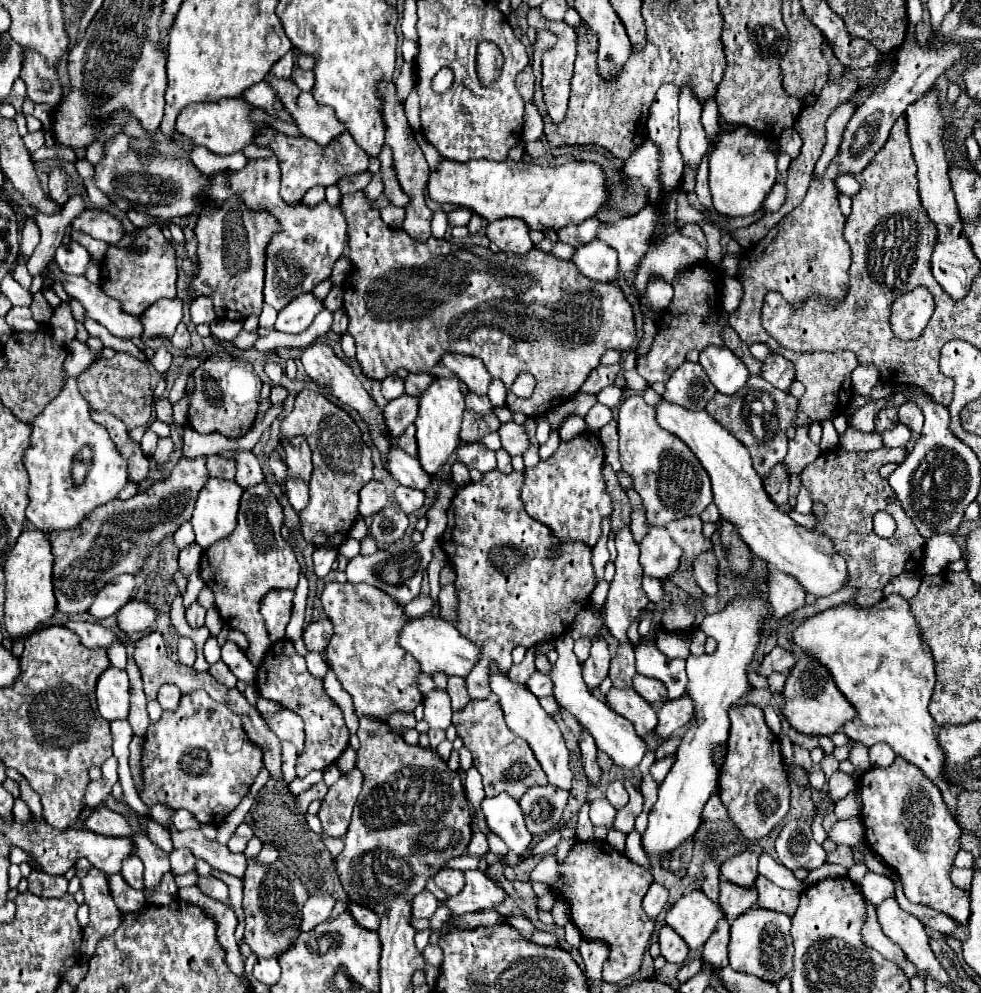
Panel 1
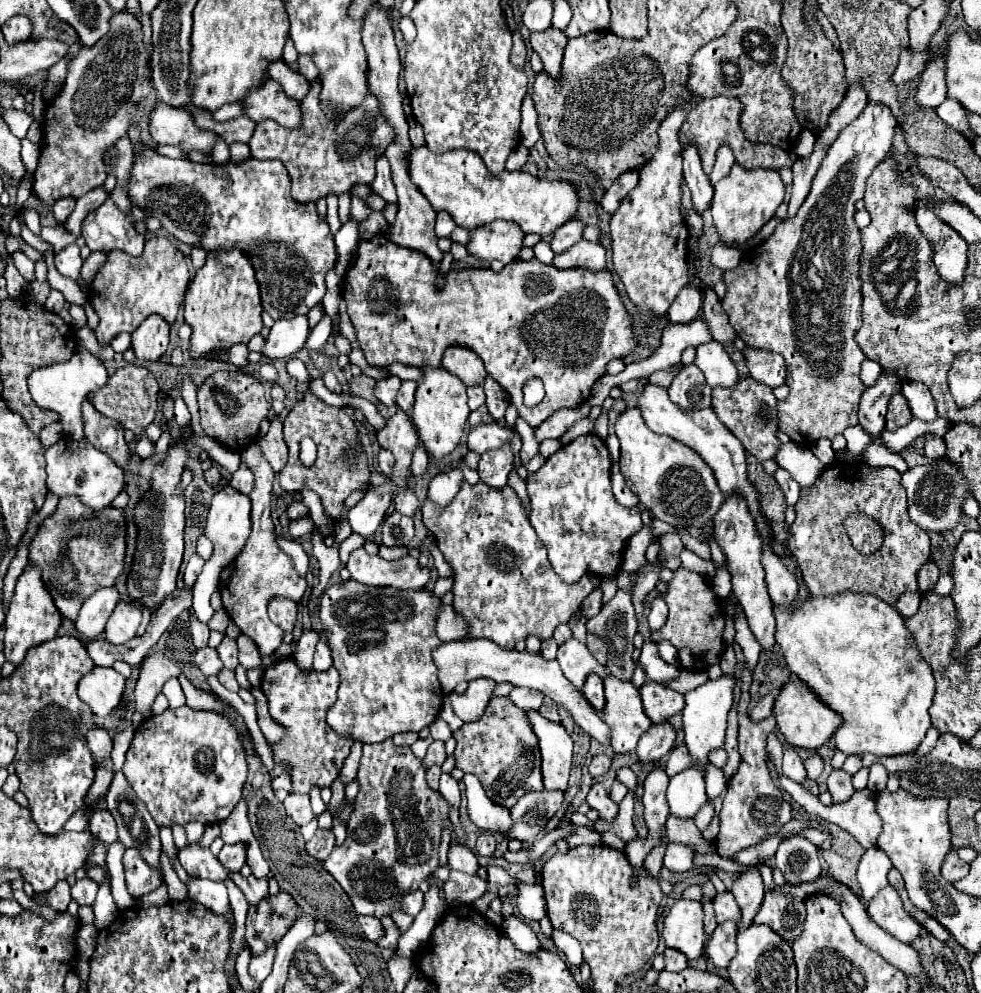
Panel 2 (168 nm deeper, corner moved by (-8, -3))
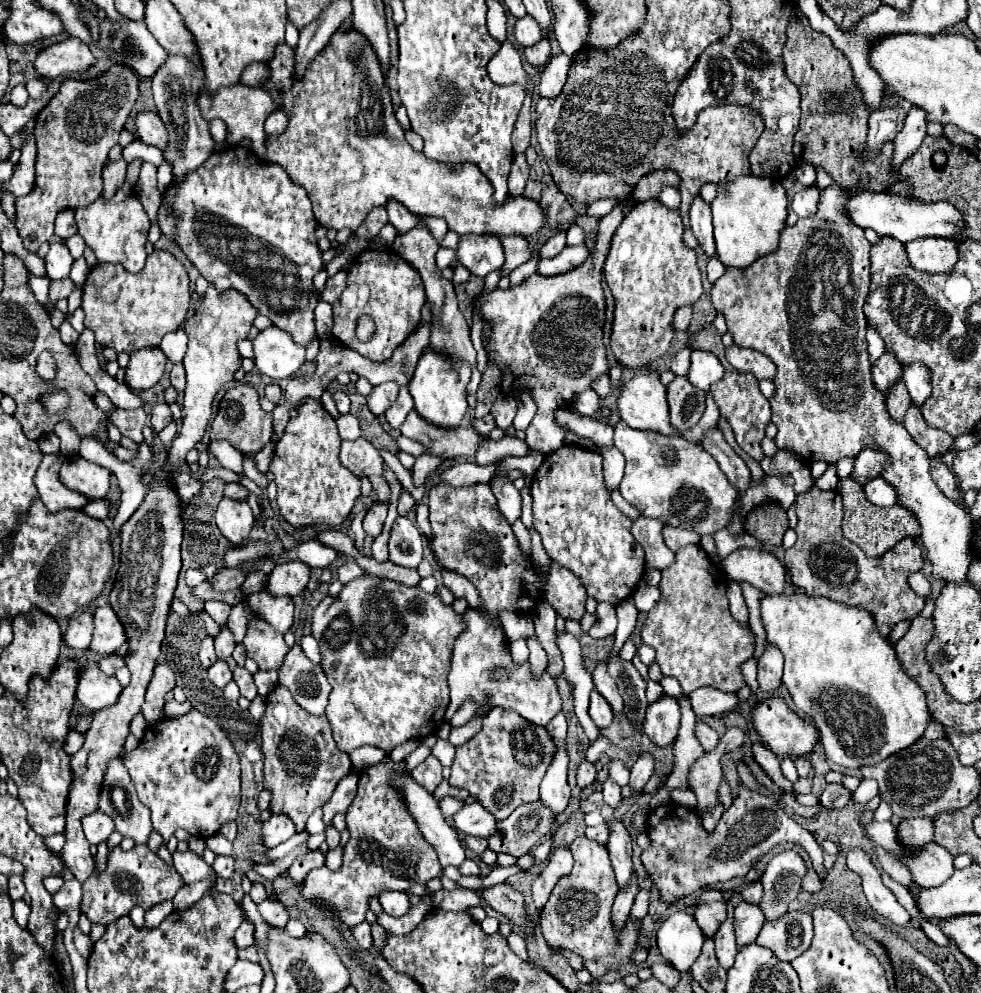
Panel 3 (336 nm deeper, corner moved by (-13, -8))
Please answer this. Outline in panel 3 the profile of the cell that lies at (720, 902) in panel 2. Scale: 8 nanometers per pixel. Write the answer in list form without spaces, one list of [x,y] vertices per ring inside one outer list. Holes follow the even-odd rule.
[[[704,902],[698,904],[692,912],[696,924],[704,932],[704,936],[714,936],[718,930],[718,924],[726,920],[726,902]]]

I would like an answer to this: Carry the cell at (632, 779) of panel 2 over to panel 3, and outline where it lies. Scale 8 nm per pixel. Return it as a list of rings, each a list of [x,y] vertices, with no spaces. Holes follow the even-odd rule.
[[[610,760],[610,762],[608,762],[608,776],[610,776],[618,786],[626,786],[626,784],[628,784],[630,770],[626,768],[626,764],[624,764],[622,760]]]

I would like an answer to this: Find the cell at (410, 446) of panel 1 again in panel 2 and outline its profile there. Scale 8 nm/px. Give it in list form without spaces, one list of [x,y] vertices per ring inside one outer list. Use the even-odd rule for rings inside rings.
[[[419,443],[419,445],[415,447],[415,453],[413,453],[411,471],[413,471],[415,475],[421,475],[421,473],[425,473],[425,471],[427,471],[427,467],[429,467],[429,455],[427,455],[425,447]]]

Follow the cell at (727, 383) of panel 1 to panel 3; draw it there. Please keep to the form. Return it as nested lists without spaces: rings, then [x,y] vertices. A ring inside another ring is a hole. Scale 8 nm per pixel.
[[[692,350],[690,370],[688,370],[688,382],[690,382],[694,388],[710,390],[710,386],[712,386],[716,380],[720,380],[722,374],[724,374],[724,368],[722,368],[720,360],[718,360],[712,352]]]

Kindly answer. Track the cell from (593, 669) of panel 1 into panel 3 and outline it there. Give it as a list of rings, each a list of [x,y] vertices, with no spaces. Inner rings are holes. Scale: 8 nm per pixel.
[[[592,690],[592,696],[590,696],[590,718],[594,720],[594,724],[598,728],[608,728],[614,720],[614,712],[610,708],[610,704],[596,692]]]

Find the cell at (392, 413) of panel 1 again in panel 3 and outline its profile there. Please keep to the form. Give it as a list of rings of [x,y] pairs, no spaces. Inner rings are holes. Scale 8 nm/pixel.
[[[374,502],[374,506],[366,512],[366,516],[364,516],[364,532],[368,536],[372,536],[372,538],[380,536],[384,520],[386,520],[386,512],[388,512],[388,504],[380,504],[380,502]]]

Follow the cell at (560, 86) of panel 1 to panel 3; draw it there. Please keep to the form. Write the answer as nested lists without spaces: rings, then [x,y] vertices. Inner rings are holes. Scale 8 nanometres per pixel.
[[[540,40],[538,44],[524,48],[524,56],[532,66],[536,66],[536,68],[544,66],[548,62],[548,56],[550,56],[550,42],[548,40]]]

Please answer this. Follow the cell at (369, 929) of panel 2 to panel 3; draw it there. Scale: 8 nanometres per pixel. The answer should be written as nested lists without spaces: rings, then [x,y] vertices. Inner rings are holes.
[[[360,922],[358,926],[354,926],[352,936],[356,938],[360,950],[368,950],[372,946],[372,934],[370,934],[370,924],[368,922]]]

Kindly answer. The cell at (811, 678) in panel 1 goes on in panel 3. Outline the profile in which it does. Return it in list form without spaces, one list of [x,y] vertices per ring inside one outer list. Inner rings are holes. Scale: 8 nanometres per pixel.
[[[766,698],[762,702],[758,702],[754,706],[754,710],[750,712],[750,720],[754,730],[760,734],[760,740],[766,748],[770,748],[776,756],[788,756],[788,758],[796,758],[796,756],[808,756],[812,752],[812,748],[816,746],[816,728],[810,726],[808,722],[804,722],[800,716],[796,716],[782,698]]]

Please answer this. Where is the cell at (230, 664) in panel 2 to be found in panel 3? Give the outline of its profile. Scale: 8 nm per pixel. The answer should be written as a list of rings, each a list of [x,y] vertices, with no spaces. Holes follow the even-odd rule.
[[[224,626],[224,628],[220,630],[220,634],[216,634],[216,636],[214,636],[214,648],[216,648],[216,656],[218,656],[220,660],[226,660],[228,656],[232,656],[234,646],[236,646],[234,636],[232,636],[232,632],[230,632],[230,630]]]

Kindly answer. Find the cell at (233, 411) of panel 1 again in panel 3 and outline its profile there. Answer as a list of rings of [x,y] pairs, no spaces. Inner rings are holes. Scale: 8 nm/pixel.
[[[236,384],[234,388],[230,388],[220,406],[218,406],[218,414],[210,426],[210,440],[226,440],[230,442],[240,454],[244,454],[246,458],[256,456],[268,442],[272,436],[272,414],[264,412],[258,404],[258,392],[248,386],[248,384]]]

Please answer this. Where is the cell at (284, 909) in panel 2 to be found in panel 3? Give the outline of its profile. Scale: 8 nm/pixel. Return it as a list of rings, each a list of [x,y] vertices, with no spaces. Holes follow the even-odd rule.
[[[242,922],[240,928],[234,932],[234,944],[238,950],[248,948],[254,942],[254,926],[248,922]]]

